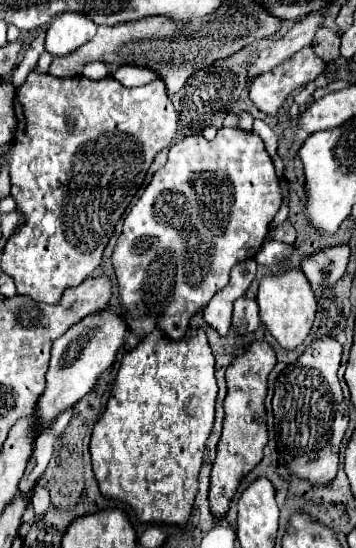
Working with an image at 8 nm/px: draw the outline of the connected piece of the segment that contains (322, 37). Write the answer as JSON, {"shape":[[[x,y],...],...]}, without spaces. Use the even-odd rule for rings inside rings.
{"shape":[[[322,27],[319,30],[319,45],[316,45],[316,36],[312,43],[315,53],[324,61],[334,61],[340,56],[340,35],[333,30]]]}

